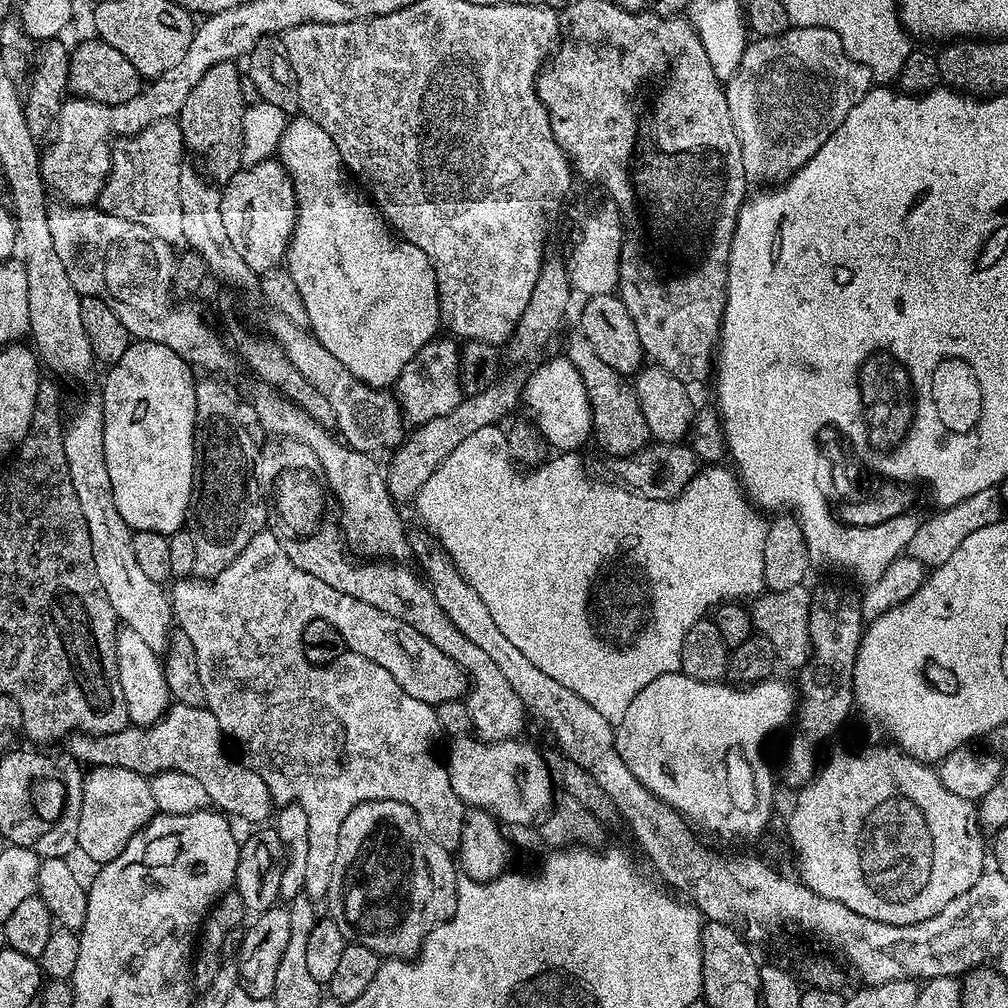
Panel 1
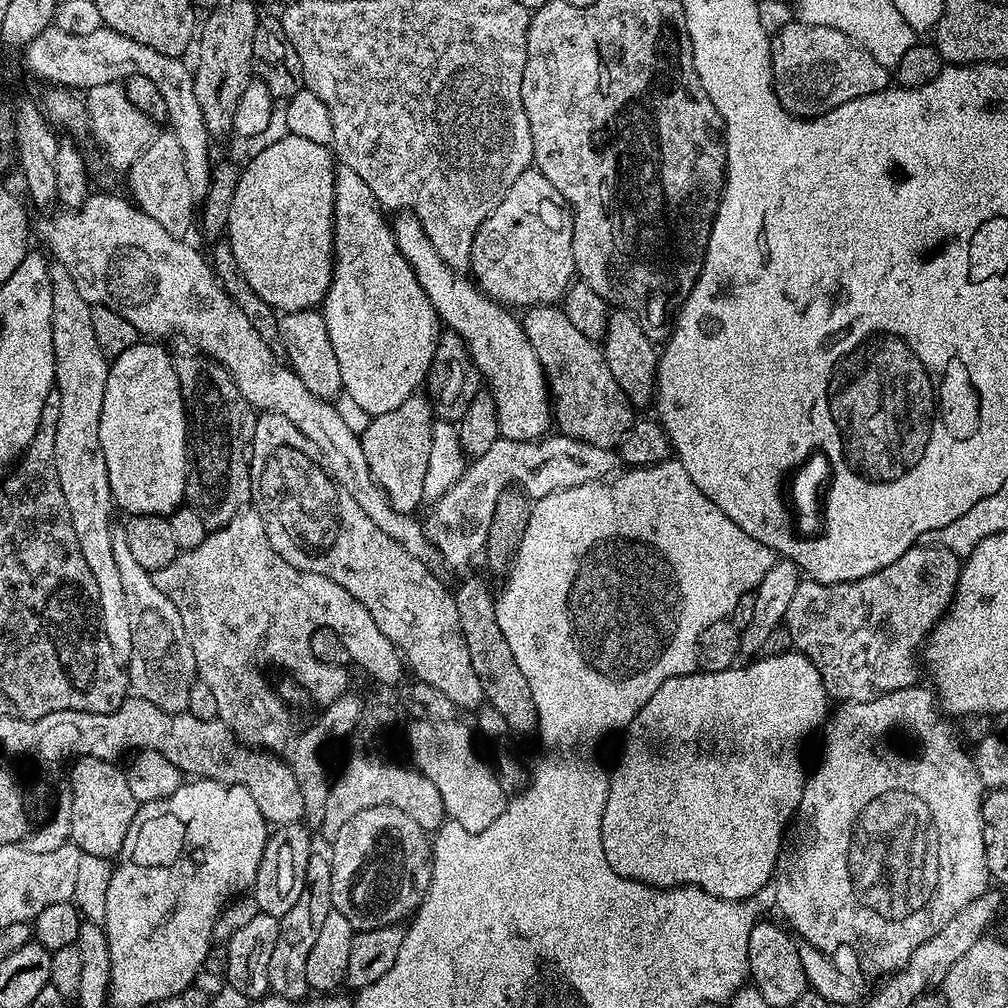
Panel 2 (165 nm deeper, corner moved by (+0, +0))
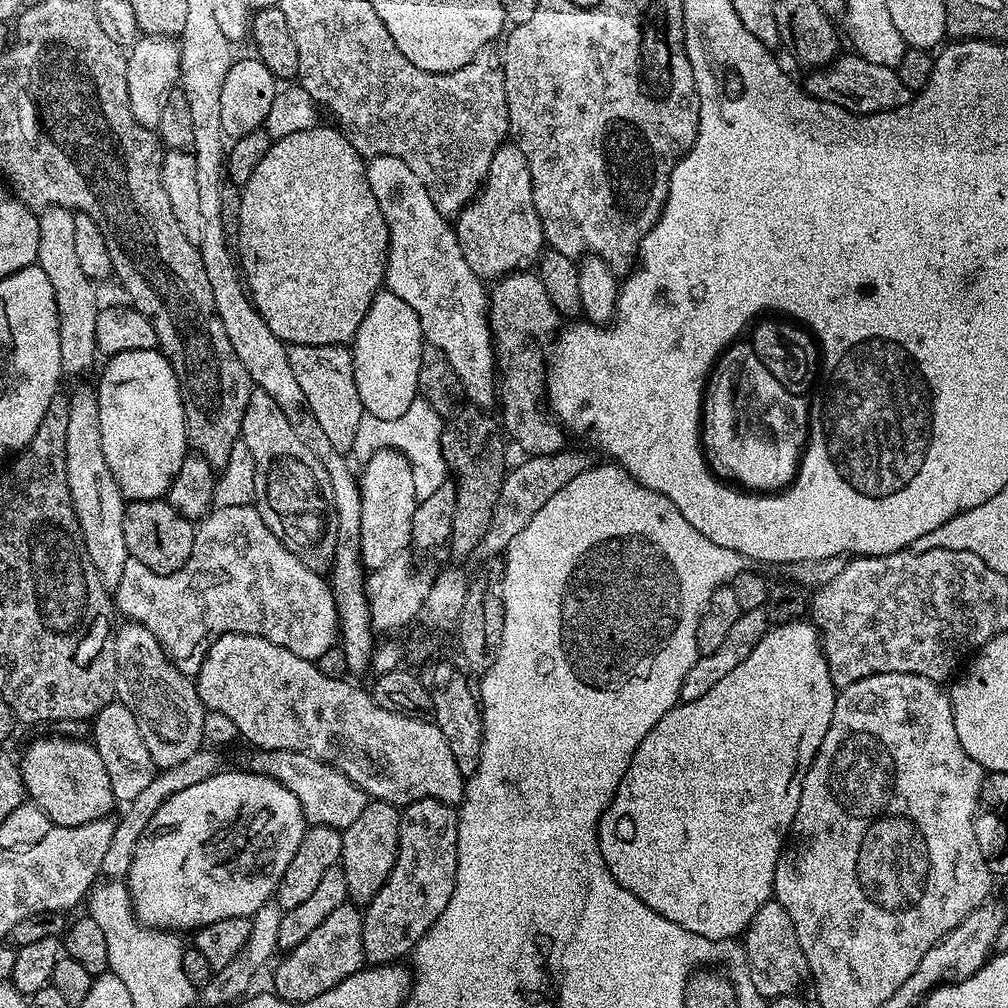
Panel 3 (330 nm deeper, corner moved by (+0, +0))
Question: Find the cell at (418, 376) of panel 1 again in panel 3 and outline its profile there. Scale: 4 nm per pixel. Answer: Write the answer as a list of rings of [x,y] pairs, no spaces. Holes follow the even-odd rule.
[[[395,448],[373,451],[358,476],[362,502],[360,562],[368,570],[379,570],[393,563],[404,547],[412,544],[411,526],[418,501],[414,474],[406,457]]]

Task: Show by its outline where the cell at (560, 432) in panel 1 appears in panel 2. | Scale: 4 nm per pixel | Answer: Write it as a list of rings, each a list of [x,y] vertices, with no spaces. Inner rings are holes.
[[[407,210],[397,216],[400,217],[393,219],[391,225],[398,248],[416,272],[418,282],[422,290],[426,290],[443,327],[457,332],[464,339],[472,361],[486,381],[497,406],[500,436],[506,440],[539,440],[549,435],[554,424],[554,413],[548,379],[544,377],[538,354],[534,354],[526,338],[523,323],[517,317],[515,320],[505,305],[496,303],[480,291],[471,279],[456,280],[457,269],[442,262],[438,250],[434,250],[430,238],[426,238],[422,222],[418,222],[416,216]]]

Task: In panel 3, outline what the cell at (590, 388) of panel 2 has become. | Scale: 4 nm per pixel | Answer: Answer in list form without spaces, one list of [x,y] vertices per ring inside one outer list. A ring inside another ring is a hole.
[[[532,270],[512,272],[509,276],[499,277],[488,292],[488,327],[492,329],[492,339],[496,346],[498,365],[498,411],[505,433],[529,457],[553,455],[566,448],[563,427],[546,411],[546,353],[561,327],[562,317],[556,311],[546,286],[542,286],[539,275]]]

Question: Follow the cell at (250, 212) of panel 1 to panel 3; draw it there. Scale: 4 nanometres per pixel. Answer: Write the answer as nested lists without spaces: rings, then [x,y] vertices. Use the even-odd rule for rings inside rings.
[[[317,126],[310,130],[298,130],[298,134],[286,134],[286,138],[273,140],[270,150],[266,150],[266,158],[258,162],[254,174],[242,186],[240,194],[240,239],[238,241],[238,264],[242,269],[252,304],[258,314],[274,330],[274,334],[285,344],[301,344],[302,346],[330,346],[331,344],[351,345],[356,336],[358,326],[362,326],[362,318],[366,318],[366,310],[370,310],[372,299],[381,291],[384,284],[384,270],[388,254],[388,227],[382,218],[382,210],[378,210],[378,198],[374,198],[374,190],[370,190],[370,178],[365,157],[360,156],[350,146],[339,127],[323,128]]]

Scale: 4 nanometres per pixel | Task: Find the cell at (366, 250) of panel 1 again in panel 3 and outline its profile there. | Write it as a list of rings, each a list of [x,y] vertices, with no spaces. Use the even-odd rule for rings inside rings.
[[[387,290],[376,293],[372,299],[370,310],[366,310],[366,318],[362,318],[362,326],[358,326],[356,336],[352,339],[350,351],[354,362],[354,382],[358,382],[358,398],[362,398],[362,406],[367,415],[379,420],[402,418],[406,410],[410,410],[410,402],[418,399],[418,370],[422,366],[422,350],[425,346],[422,326],[418,322],[418,314],[410,310],[398,294]]]

